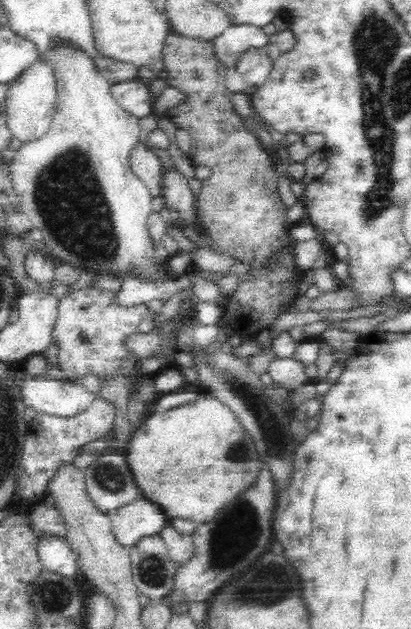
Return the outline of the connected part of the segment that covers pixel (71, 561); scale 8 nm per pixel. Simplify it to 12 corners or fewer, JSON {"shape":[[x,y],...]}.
{"shape":[[40,536],[44,569],[74,579],[76,554],[65,537]]}

